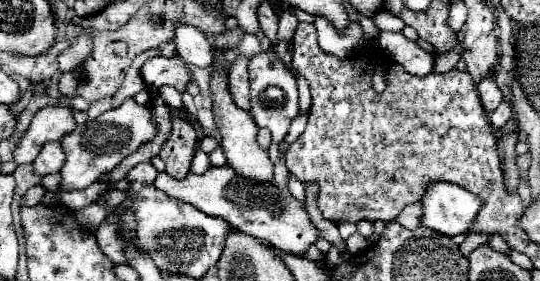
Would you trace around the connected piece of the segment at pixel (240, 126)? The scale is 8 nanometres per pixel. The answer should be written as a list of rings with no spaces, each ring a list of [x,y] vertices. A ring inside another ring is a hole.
[[[218,51],[216,53],[216,61],[214,61],[214,77],[212,77],[212,83],[210,83],[210,91],[212,91],[212,101],[214,101],[214,115],[216,115],[216,125],[222,133],[222,151],[226,155],[226,161],[230,167],[234,167],[240,175],[252,179],[252,181],[260,181],[260,183],[266,183],[266,181],[272,181],[272,169],[274,169],[274,163],[270,161],[268,157],[268,151],[262,149],[256,141],[256,133],[258,133],[258,127],[254,123],[254,119],[250,119],[250,113],[246,111],[240,111],[234,103],[232,103],[232,97],[230,97],[230,91],[228,91],[228,77],[224,75],[222,71],[222,61],[224,61],[224,53]]]

